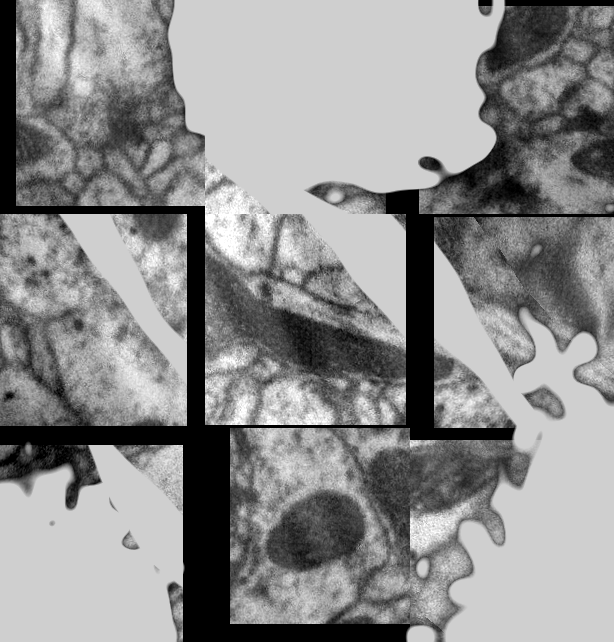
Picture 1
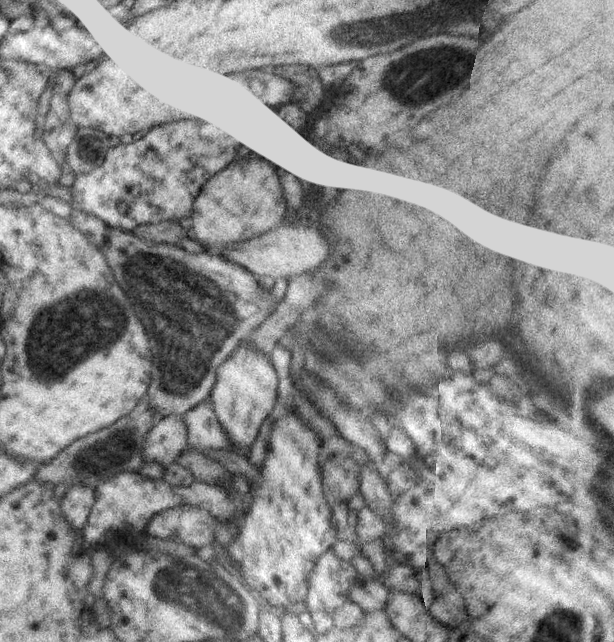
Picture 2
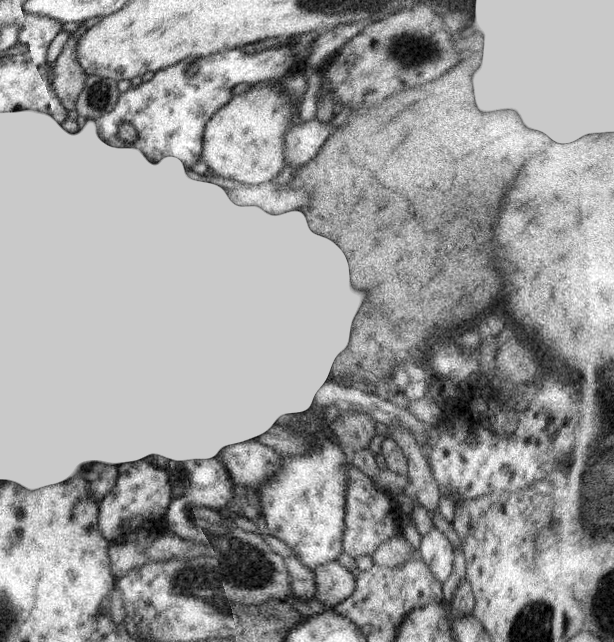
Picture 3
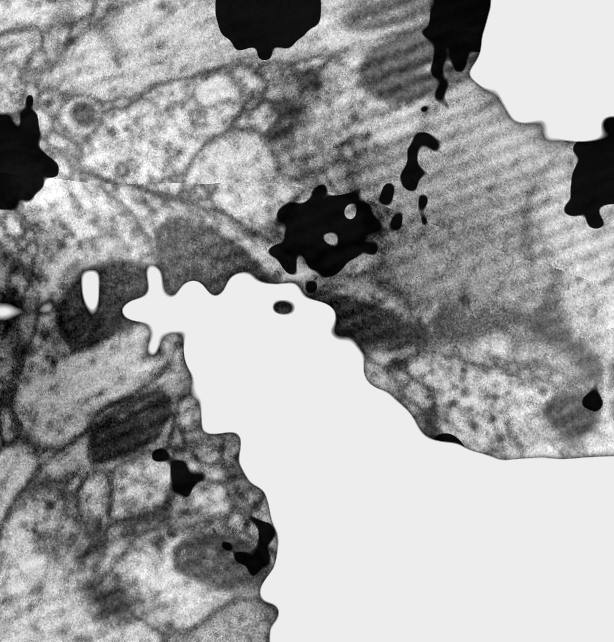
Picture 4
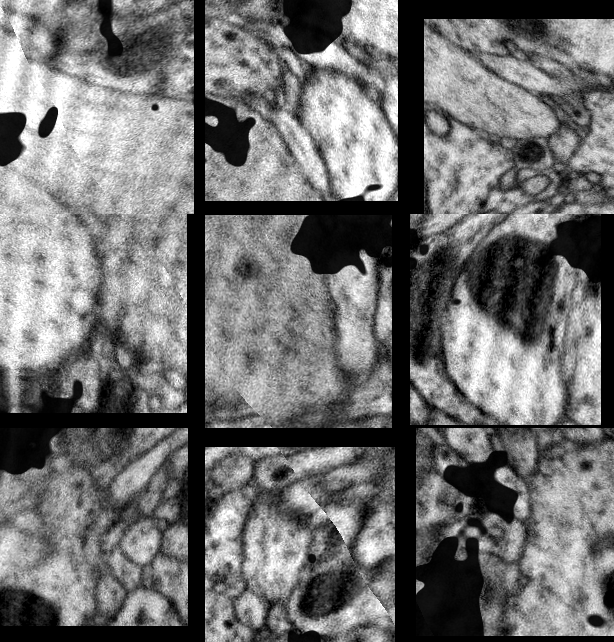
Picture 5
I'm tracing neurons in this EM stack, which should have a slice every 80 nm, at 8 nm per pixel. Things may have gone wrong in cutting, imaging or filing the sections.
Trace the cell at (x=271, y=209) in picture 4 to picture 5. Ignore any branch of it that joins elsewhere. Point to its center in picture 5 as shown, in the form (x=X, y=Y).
(x=361, y=152)

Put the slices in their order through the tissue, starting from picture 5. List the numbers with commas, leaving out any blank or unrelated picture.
5, 3, 2, 4, 1

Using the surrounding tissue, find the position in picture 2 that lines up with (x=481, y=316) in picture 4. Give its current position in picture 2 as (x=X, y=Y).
(x=457, y=314)

